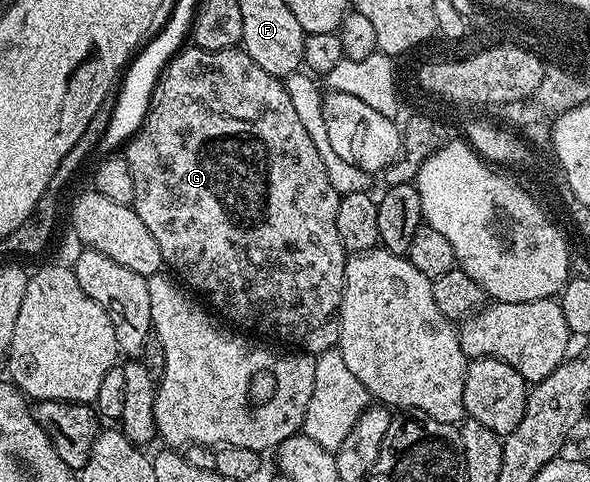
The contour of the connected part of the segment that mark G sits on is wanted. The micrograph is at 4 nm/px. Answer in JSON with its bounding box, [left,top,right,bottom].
[125,45,349,357]

